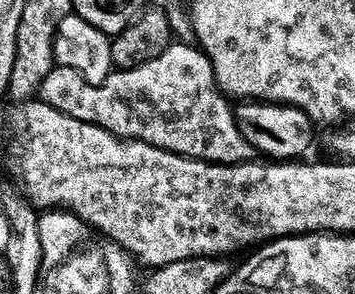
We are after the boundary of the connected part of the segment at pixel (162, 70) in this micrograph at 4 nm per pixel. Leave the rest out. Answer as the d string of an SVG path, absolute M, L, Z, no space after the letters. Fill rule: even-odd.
M174 41L159 56L147 60L130 70L114 69L97 86L85 82L79 72L66 66L54 65L43 80L39 91L40 101L59 108L75 120L102 126L107 132L120 138L138 138L147 144L155 144L164 150L182 154L185 158L198 158L200 162L252 162L255 158L253 146L239 132L234 107L230 99L217 89L213 80L213 65L204 50L196 45Z

